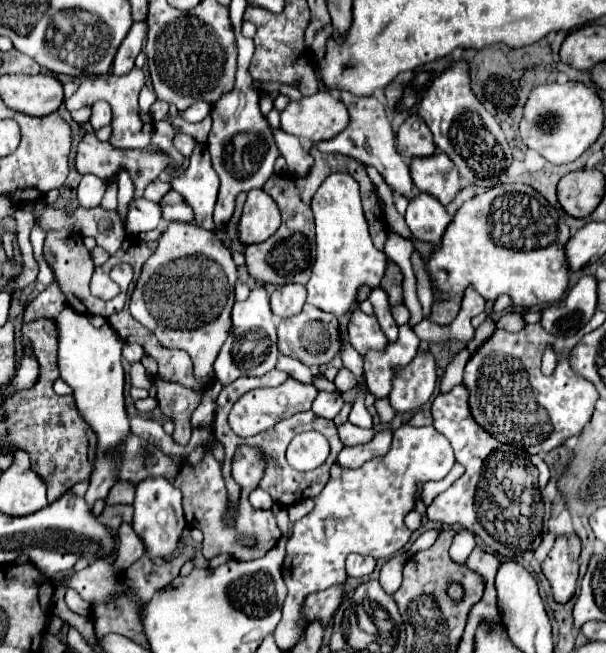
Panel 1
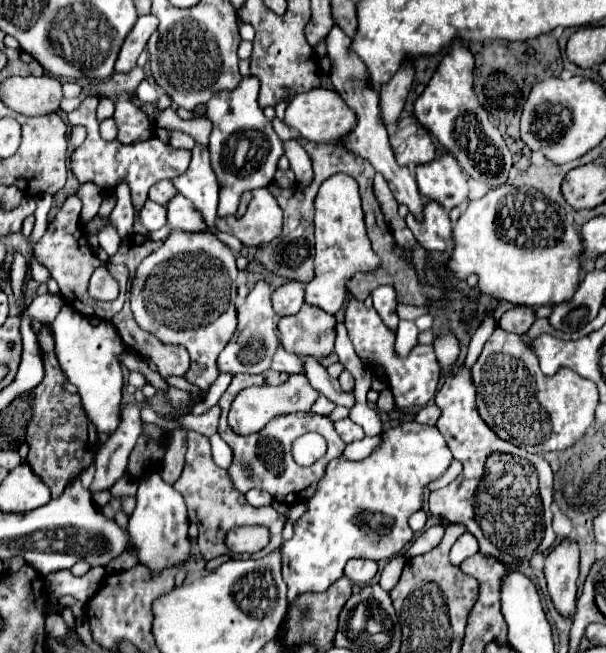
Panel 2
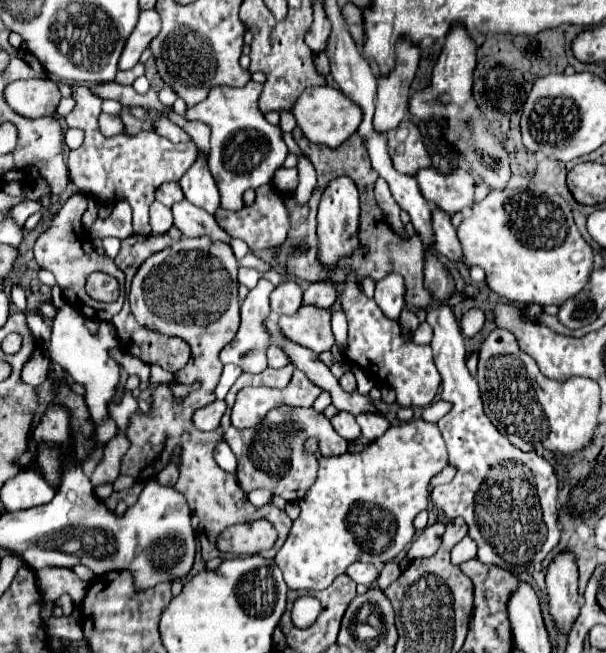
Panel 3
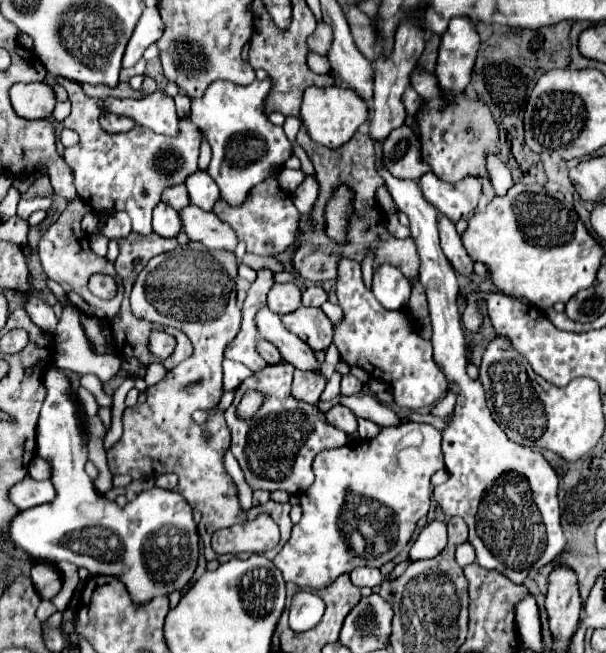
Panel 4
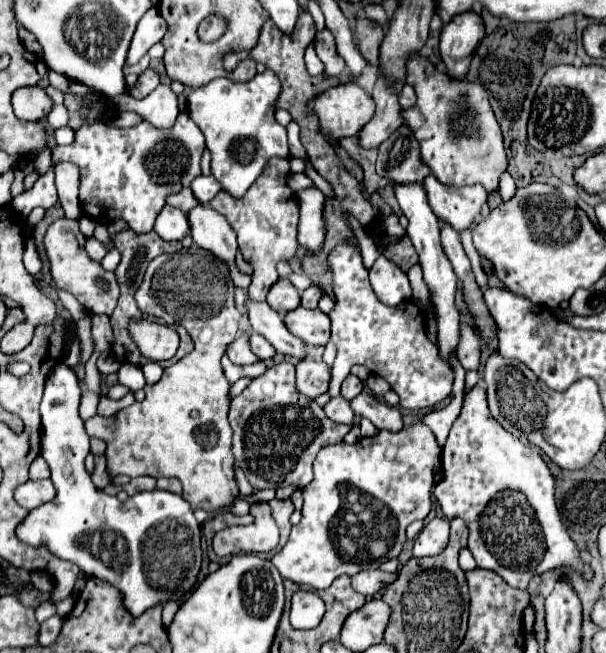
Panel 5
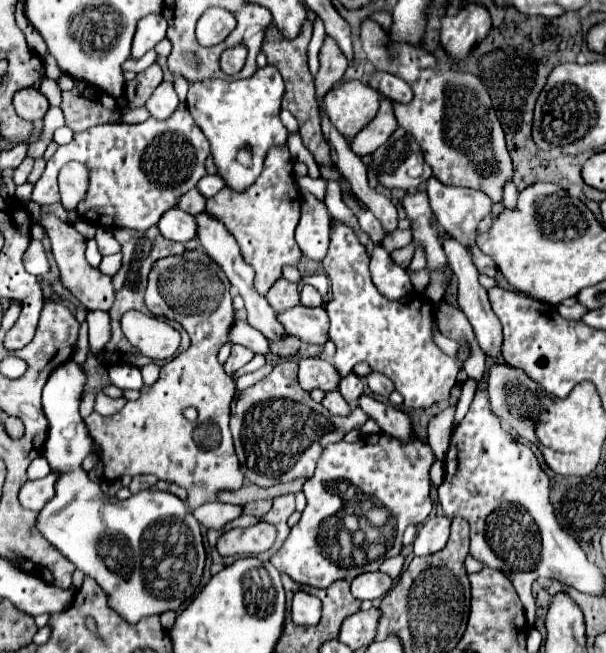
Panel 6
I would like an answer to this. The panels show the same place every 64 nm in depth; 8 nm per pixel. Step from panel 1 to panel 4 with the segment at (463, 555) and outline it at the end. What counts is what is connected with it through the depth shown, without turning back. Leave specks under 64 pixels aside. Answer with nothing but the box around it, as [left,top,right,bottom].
[456,542,474,568]

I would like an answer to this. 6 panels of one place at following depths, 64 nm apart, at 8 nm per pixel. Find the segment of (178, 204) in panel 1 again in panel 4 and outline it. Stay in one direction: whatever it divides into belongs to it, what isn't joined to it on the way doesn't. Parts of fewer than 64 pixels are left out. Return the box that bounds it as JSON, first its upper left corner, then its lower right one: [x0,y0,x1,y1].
[180,204,238,252]

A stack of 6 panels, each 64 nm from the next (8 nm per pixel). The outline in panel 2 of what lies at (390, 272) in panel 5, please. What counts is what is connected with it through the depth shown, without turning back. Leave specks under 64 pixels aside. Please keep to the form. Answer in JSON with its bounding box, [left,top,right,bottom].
[372,284,398,330]

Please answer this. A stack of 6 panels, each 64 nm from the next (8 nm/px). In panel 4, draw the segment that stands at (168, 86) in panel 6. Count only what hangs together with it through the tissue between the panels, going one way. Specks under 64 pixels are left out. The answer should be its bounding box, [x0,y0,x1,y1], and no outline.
[106,90,178,136]

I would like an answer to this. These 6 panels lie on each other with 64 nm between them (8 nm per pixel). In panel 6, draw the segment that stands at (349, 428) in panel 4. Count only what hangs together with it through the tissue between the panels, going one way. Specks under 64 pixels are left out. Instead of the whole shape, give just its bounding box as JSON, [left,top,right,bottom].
[322,390,352,416]

